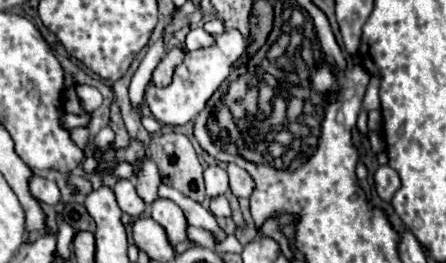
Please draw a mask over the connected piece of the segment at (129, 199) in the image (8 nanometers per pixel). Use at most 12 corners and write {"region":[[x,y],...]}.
{"region":[[120,179],[114,195],[120,209],[140,217],[146,205],[136,195],[132,181]]}

